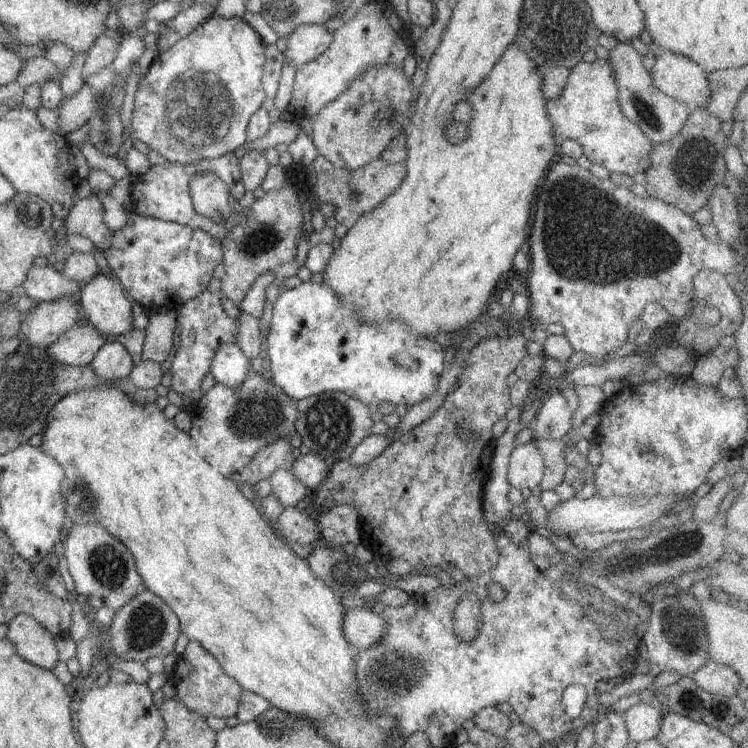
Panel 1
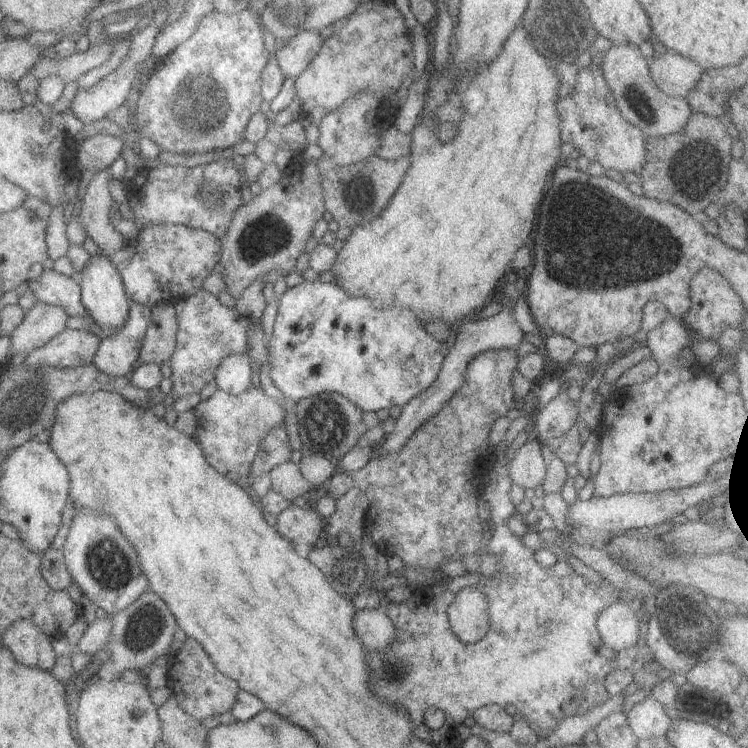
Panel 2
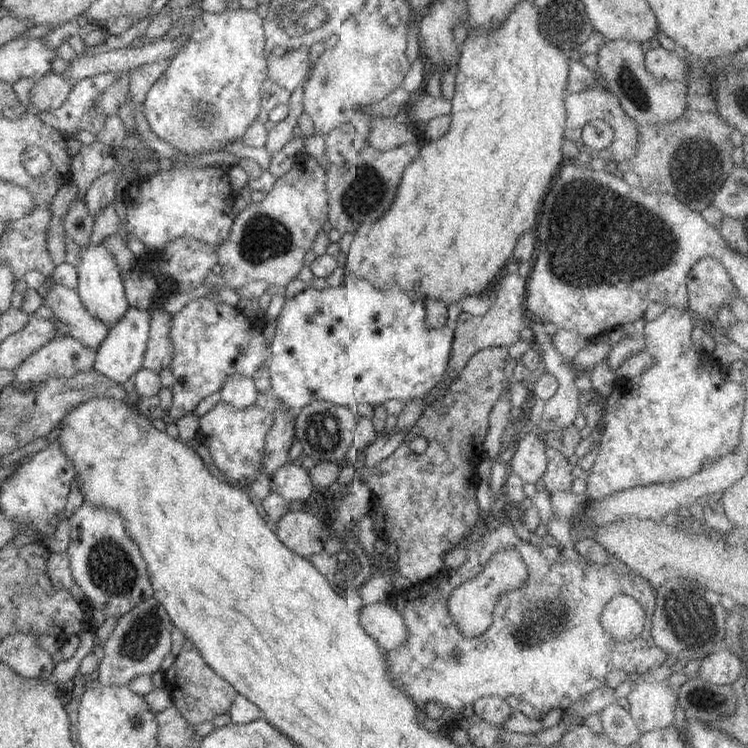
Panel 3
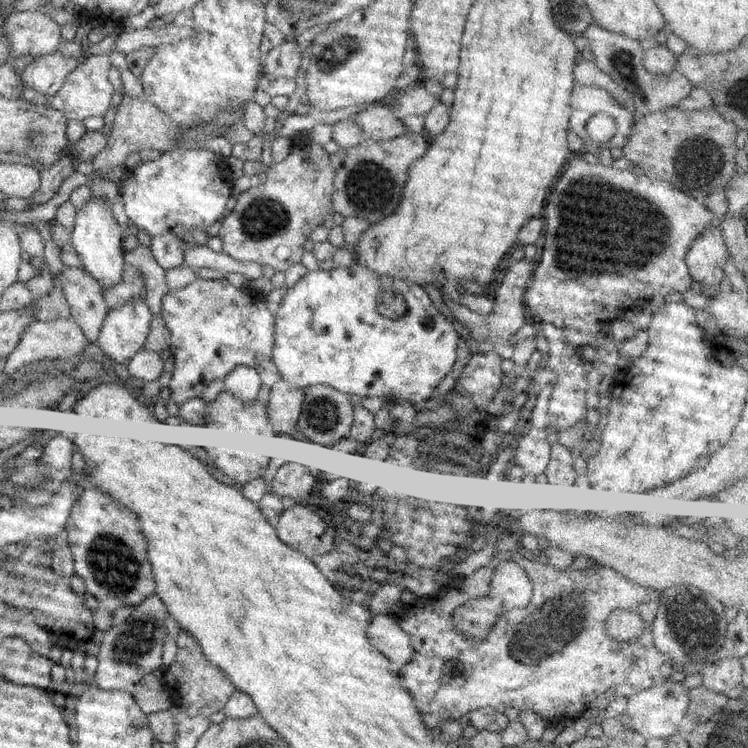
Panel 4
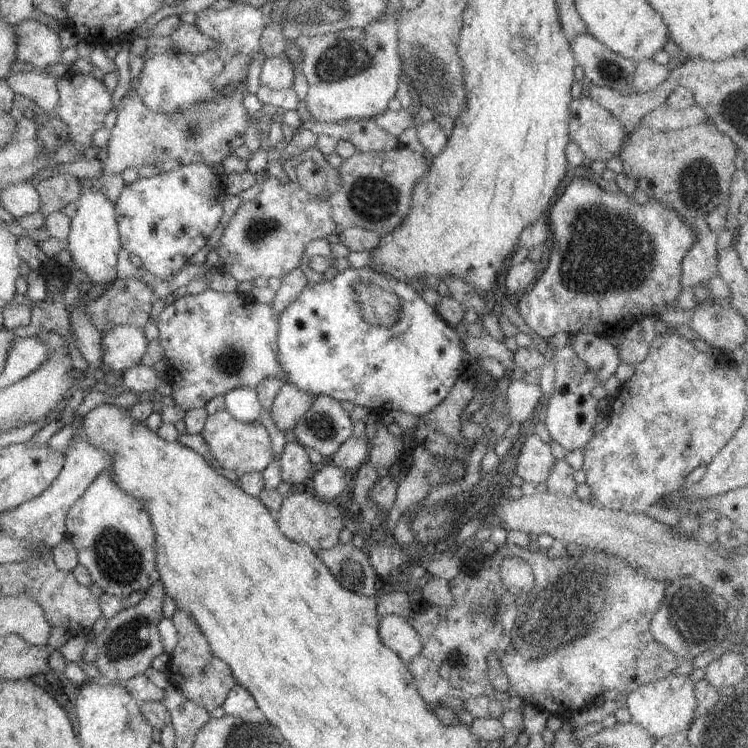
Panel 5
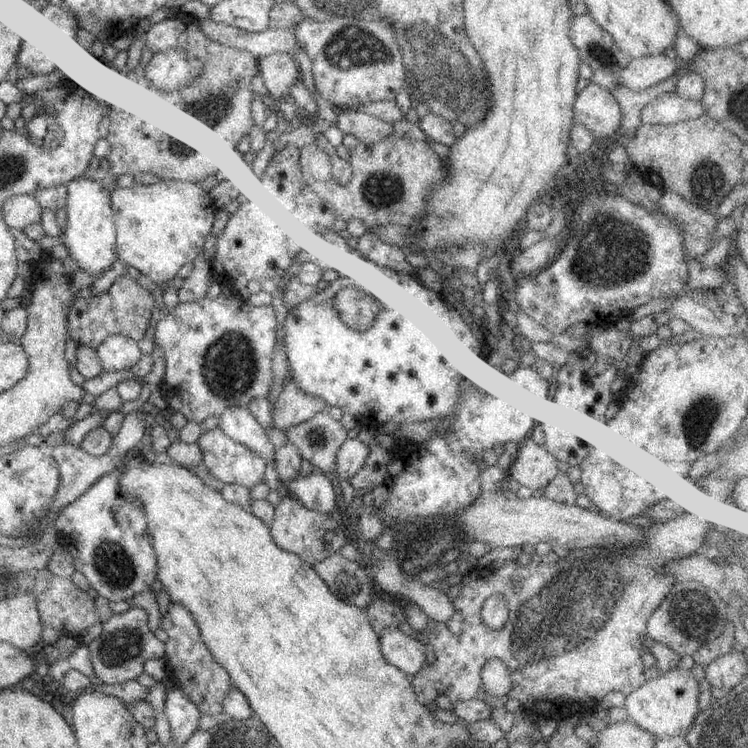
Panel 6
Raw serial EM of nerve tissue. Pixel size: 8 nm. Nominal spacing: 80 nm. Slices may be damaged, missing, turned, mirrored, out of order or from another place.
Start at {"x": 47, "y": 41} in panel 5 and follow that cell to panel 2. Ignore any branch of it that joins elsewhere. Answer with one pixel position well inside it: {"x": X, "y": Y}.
{"x": 12, "y": 59}

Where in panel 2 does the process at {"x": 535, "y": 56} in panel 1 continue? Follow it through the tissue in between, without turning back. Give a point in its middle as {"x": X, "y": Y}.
{"x": 558, "y": 24}

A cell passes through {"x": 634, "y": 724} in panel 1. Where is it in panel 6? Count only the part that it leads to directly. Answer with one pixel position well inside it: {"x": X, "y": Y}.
{"x": 667, "y": 707}

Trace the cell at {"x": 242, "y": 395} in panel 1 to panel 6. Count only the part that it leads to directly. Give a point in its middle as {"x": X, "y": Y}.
{"x": 235, "y": 465}

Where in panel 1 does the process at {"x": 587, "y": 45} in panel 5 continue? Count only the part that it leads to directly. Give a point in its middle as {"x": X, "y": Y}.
{"x": 661, "y": 117}

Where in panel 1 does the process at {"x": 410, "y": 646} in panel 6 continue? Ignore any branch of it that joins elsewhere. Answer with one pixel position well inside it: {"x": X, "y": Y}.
{"x": 362, "y": 627}

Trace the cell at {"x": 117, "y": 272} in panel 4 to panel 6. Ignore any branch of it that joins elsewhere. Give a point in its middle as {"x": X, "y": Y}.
{"x": 90, "y": 241}

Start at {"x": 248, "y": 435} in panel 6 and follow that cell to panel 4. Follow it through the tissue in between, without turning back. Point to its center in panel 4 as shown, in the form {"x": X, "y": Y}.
{"x": 244, "y": 383}

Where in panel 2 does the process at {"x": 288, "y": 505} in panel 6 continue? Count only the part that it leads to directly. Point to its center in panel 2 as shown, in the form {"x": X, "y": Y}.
{"x": 296, "y": 524}

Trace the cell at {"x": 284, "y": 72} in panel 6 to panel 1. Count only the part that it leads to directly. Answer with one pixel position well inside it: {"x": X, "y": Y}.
{"x": 309, "y": 41}

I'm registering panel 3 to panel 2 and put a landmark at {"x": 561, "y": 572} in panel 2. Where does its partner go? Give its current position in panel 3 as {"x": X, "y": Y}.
{"x": 561, "y": 565}

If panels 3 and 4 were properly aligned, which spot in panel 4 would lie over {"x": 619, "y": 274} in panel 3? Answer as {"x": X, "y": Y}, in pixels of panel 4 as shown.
{"x": 621, "y": 262}

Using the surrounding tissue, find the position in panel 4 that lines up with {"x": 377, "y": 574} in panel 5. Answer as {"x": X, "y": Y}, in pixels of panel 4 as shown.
{"x": 376, "y": 582}

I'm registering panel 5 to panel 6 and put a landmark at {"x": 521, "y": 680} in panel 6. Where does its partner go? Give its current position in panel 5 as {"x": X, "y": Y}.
{"x": 525, "y": 674}

